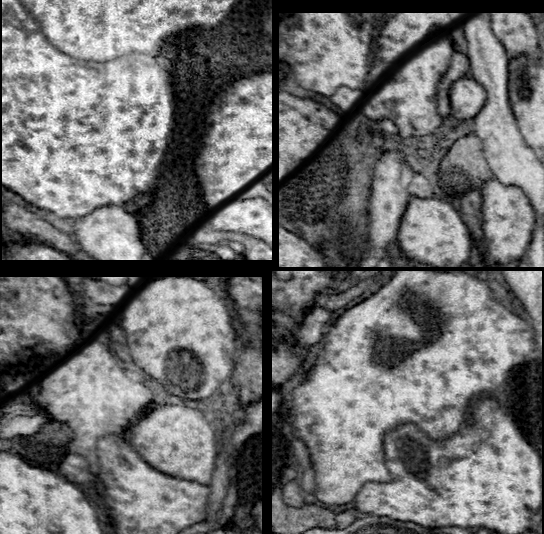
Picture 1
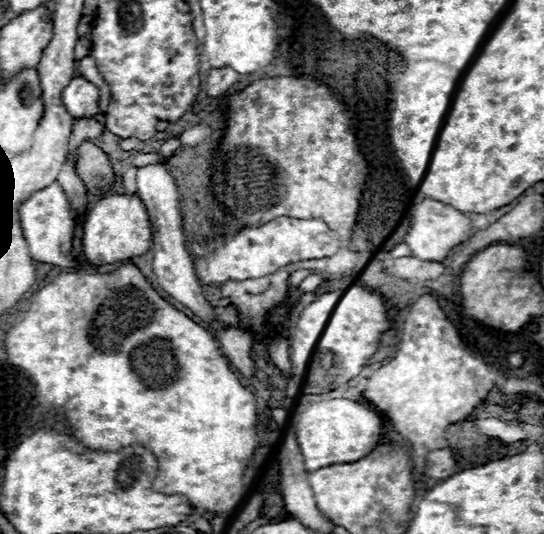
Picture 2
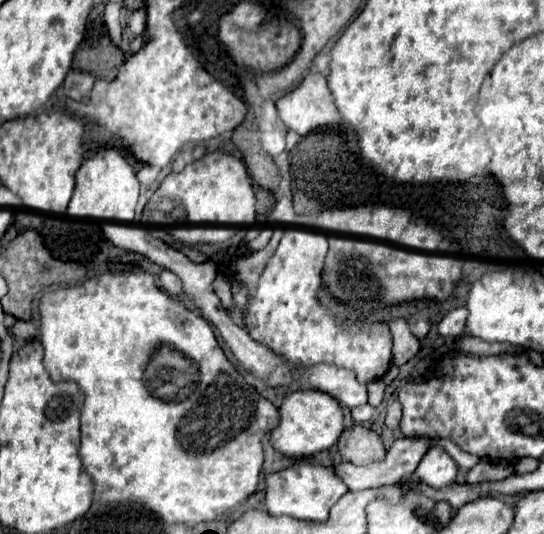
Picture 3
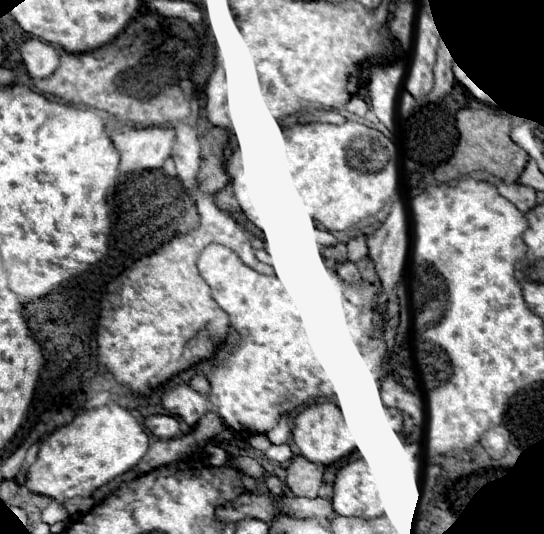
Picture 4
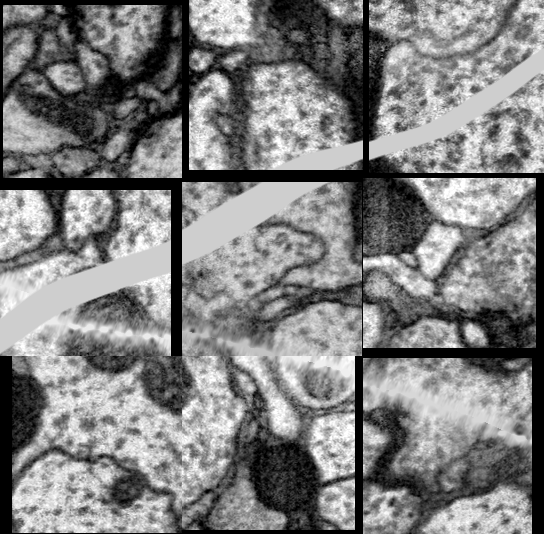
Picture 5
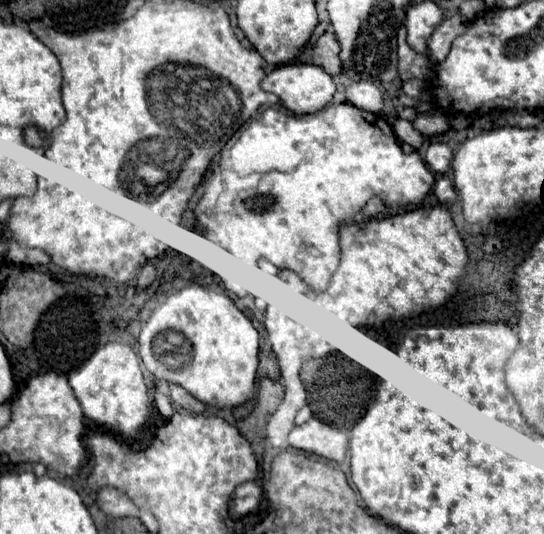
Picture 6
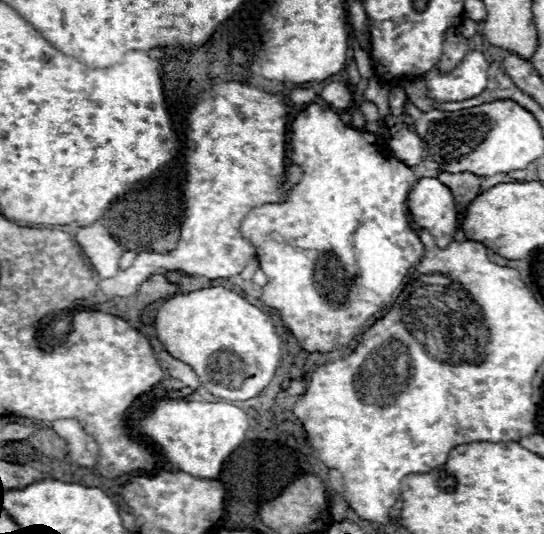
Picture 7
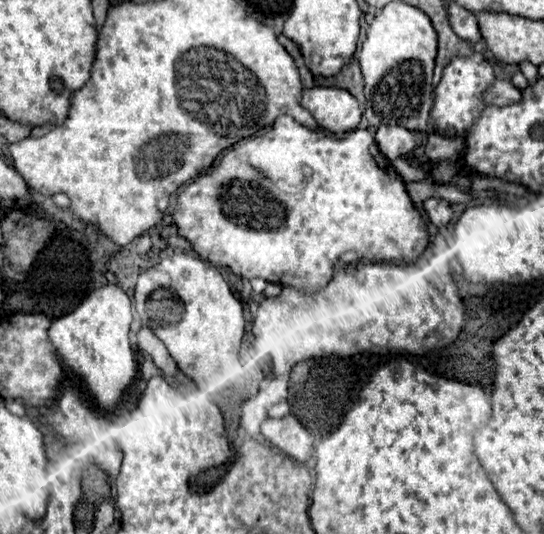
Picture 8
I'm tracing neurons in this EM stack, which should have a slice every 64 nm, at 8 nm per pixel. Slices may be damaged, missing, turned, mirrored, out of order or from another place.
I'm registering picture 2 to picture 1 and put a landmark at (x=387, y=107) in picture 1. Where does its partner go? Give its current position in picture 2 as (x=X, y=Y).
(x=159, y=111)

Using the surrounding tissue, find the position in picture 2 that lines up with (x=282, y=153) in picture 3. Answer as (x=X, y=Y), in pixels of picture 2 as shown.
(x=389, y=257)

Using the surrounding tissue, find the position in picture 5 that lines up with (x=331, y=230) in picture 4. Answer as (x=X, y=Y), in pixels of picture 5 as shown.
(x=281, y=315)

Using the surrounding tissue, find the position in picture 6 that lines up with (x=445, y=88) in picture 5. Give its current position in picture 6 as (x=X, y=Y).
(x=475, y=395)

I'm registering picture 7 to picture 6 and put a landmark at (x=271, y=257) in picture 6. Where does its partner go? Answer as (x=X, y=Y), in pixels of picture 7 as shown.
(x=272, y=273)

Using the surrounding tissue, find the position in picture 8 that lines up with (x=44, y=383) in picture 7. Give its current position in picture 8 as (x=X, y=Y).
(x=154, y=487)

